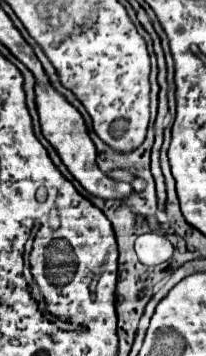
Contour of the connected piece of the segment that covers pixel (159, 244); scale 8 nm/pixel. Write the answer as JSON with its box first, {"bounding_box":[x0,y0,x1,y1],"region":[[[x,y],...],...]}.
{"bounding_box":[136,233,174,265],"region":[[[146,233],[136,239],[136,255],[144,265],[160,265],[174,253],[172,243],[164,235]]]}

